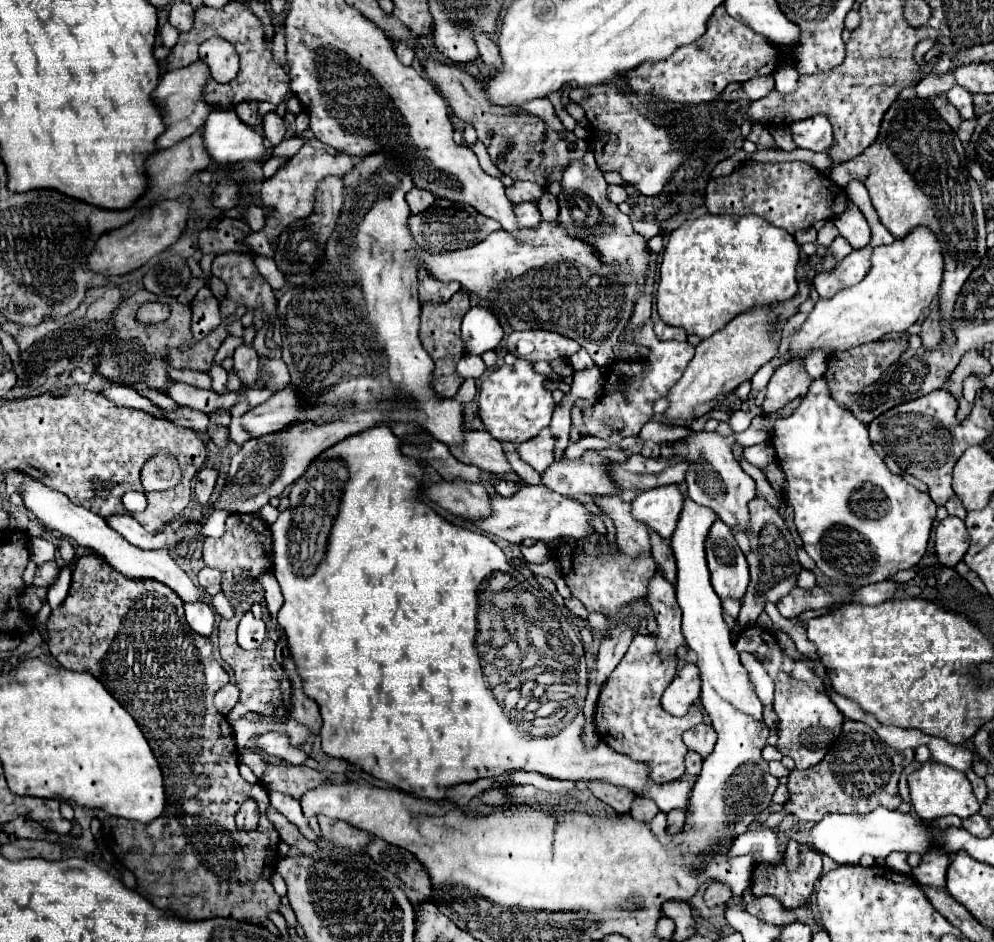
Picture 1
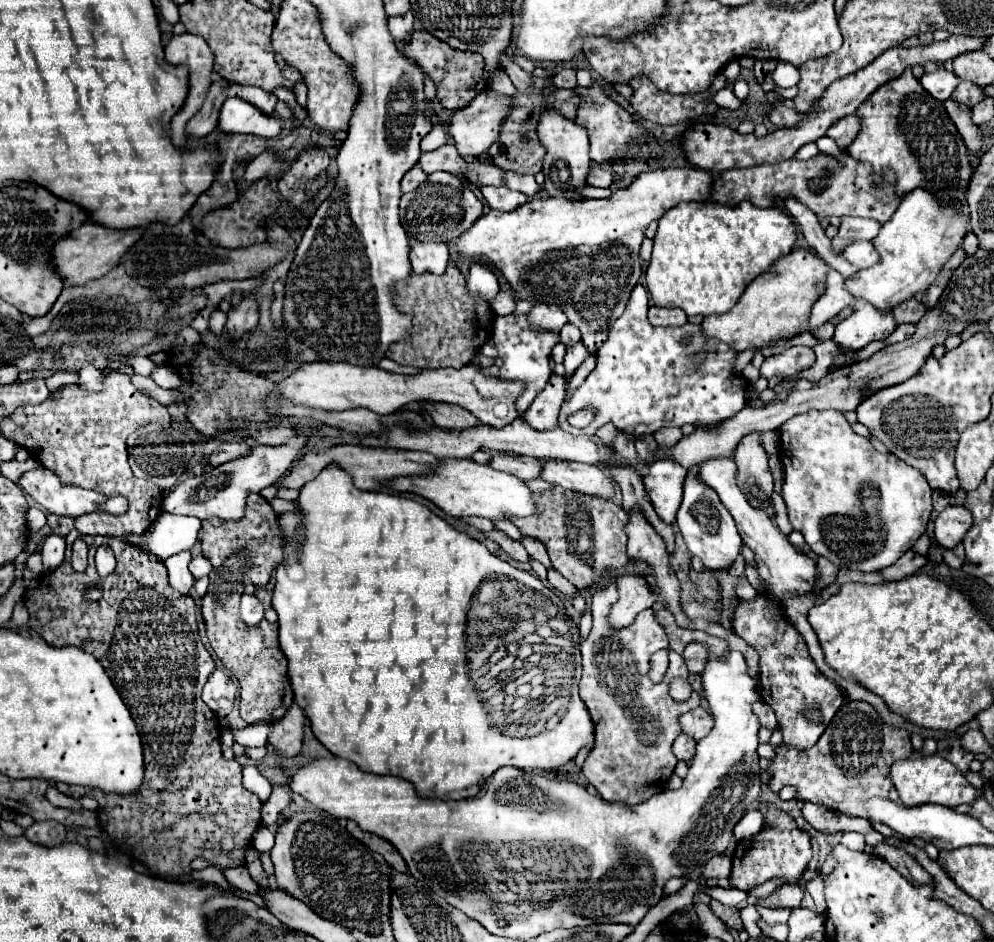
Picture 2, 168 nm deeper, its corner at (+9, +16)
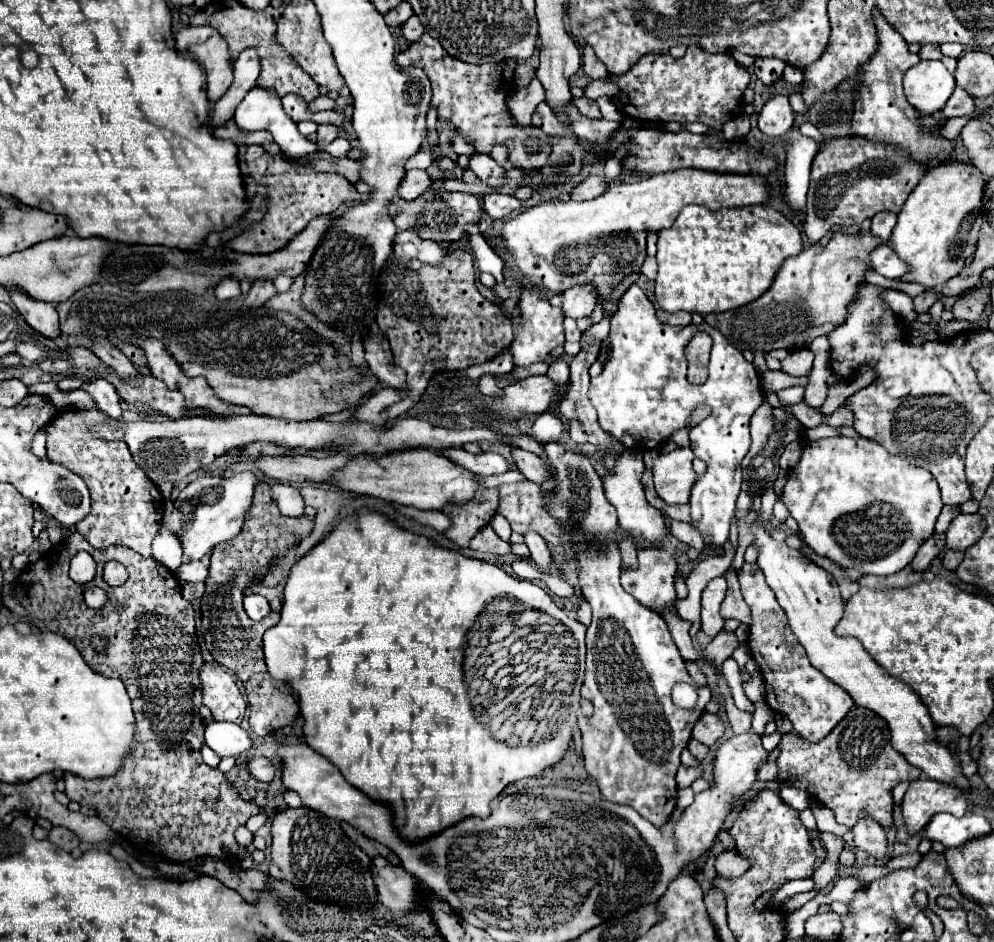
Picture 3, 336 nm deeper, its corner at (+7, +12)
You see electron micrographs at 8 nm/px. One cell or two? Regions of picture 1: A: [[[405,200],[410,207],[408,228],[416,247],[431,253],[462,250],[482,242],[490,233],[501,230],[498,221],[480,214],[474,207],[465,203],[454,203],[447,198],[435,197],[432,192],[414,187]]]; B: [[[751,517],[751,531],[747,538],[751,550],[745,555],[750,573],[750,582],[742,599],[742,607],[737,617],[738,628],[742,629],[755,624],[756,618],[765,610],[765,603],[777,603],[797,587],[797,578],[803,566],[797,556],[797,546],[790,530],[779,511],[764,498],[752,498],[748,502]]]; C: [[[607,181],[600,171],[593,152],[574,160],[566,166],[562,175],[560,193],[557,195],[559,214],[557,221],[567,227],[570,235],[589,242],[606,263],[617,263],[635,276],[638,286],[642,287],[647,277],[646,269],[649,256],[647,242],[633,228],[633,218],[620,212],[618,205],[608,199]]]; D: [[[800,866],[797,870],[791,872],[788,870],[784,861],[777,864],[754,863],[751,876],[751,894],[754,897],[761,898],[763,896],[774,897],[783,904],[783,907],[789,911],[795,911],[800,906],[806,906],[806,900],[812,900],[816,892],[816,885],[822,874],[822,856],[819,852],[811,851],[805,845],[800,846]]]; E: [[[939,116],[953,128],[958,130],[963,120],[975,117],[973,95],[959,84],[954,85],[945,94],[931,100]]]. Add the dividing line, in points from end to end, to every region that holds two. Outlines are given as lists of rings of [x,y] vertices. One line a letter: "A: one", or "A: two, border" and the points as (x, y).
A: two, border (437, 197), (427, 208), (418, 213), (411, 214)
B: one
C: one
D: one
E: two, border (942, 95), (958, 110), (958, 114), (963, 119)

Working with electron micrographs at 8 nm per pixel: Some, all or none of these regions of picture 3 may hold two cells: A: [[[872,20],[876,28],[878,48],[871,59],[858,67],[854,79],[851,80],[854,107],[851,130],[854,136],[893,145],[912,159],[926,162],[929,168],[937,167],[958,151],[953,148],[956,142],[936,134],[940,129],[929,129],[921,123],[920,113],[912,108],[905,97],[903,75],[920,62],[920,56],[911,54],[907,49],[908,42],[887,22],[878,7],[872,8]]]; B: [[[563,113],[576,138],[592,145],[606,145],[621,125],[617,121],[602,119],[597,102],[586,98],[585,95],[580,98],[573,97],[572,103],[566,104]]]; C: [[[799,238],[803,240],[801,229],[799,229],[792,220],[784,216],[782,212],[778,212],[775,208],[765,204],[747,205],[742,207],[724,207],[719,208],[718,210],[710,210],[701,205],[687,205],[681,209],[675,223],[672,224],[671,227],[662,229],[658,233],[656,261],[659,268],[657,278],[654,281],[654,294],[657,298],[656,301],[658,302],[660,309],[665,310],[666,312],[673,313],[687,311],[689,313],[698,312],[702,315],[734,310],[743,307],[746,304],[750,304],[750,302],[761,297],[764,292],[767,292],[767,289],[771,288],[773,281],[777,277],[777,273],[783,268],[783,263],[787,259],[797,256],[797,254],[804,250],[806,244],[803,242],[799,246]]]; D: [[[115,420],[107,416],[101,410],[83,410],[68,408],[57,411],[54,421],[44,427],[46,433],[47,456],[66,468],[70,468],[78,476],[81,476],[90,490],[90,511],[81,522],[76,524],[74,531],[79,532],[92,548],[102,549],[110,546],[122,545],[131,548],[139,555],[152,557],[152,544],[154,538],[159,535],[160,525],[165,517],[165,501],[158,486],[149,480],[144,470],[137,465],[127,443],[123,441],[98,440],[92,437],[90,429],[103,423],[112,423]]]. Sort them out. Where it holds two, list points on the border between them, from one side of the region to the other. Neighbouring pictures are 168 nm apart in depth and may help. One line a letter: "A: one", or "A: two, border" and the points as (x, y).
A: one
B: two, border (572, 103), (581, 113), (592, 118), (601, 119)
C: one
D: one

